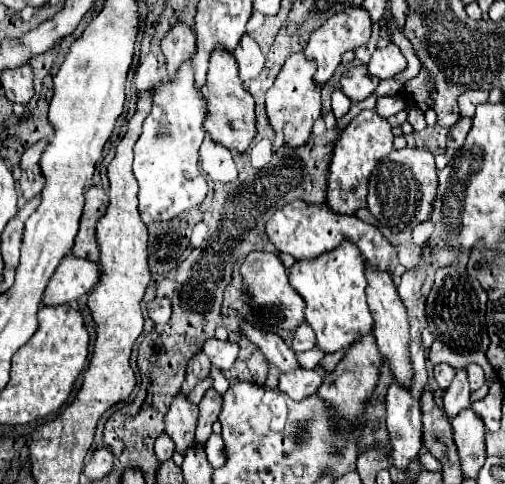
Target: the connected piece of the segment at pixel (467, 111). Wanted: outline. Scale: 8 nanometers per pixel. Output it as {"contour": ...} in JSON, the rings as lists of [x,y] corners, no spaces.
{"contour":[[[466,91],[464,95],[460,95],[458,105],[460,105],[460,115],[462,117],[472,117],[476,105],[486,103],[488,101],[488,93],[484,91]]]}

